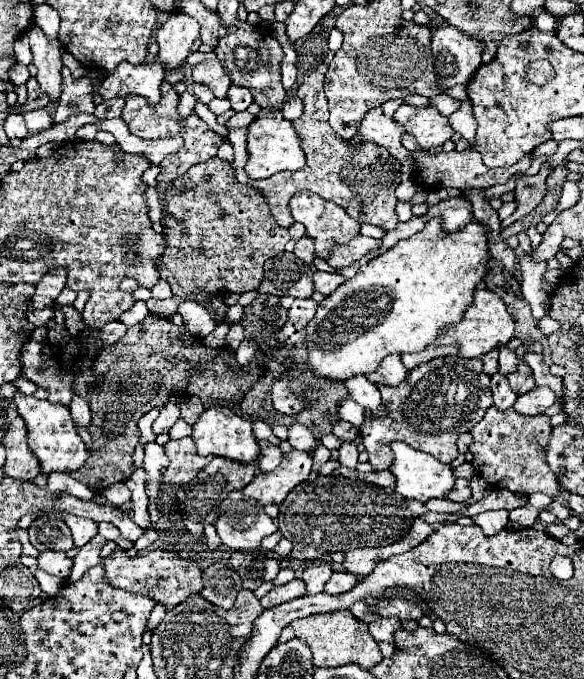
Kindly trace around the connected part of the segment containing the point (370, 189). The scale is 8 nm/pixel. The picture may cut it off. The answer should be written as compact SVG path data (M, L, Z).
M319 63L297 81L297 97L305 103L305 111L297 121L293 121L293 127L297 129L301 137L301 147L305 149L305 167L299 171L283 171L269 179L253 181L251 185L265 197L271 217L277 221L277 225L285 229L289 229L295 222L288 205L289 199L299 191L315 191L319 197L343 207L347 215L357 219L359 223L371 223L385 231L393 229L397 225L395 189L401 183L401 163L389 153L389 149L377 143L367 141L361 147L353 147L331 129L331 125L327 123L329 109L323 91L327 69L327 63Z

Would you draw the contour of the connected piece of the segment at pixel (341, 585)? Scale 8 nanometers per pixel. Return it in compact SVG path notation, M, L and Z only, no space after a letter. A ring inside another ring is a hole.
M347 571L333 573L331 579L325 583L325 593L329 593L329 595L341 595L341 593L351 591L355 585L357 585L357 577L355 575L349 575Z

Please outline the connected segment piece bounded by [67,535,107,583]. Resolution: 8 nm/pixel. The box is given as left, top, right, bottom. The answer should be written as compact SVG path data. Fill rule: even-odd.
M95 535L89 543L85 543L83 547L79 547L79 553L75 555L75 565L73 565L73 571L71 571L71 575L67 577L67 581L69 583L73 583L73 581L77 581L77 579L81 579L91 567L95 567L95 565L99 565L101 563L101 557L99 557L99 551L101 551L101 547L107 543L107 539L105 537L101 537L101 535Z

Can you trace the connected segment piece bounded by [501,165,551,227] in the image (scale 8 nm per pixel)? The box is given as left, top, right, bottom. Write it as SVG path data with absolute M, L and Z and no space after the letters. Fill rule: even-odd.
M543 165L537 175L521 175L521 177L517 177L515 199L517 199L519 207L517 207L517 211L509 219L501 222L501 227L507 227L511 223L515 223L517 219L525 217L527 213L531 213L543 201L543 197L547 195L545 179L549 177L549 173L551 173L551 169L547 165Z

